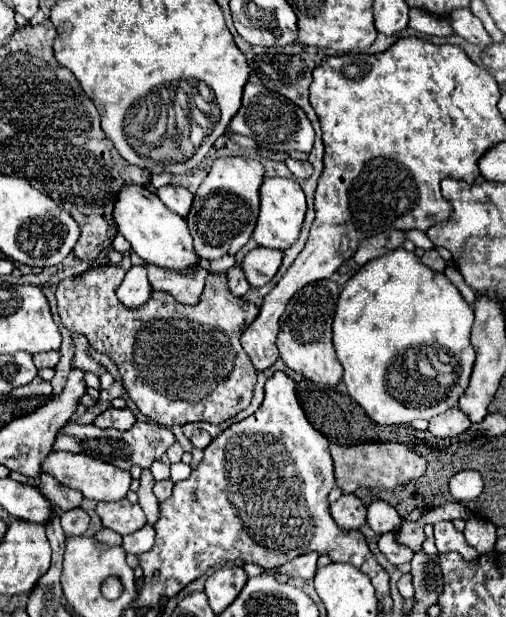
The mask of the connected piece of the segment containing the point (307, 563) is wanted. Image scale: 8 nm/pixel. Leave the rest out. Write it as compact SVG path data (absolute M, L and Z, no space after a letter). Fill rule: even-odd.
M309 552L309 554L303 554L303 556L297 556L295 560L287 562L281 566L281 572L291 576L291 578L303 578L303 580L309 580L315 576L315 570L317 570L317 558L319 554L317 552Z

